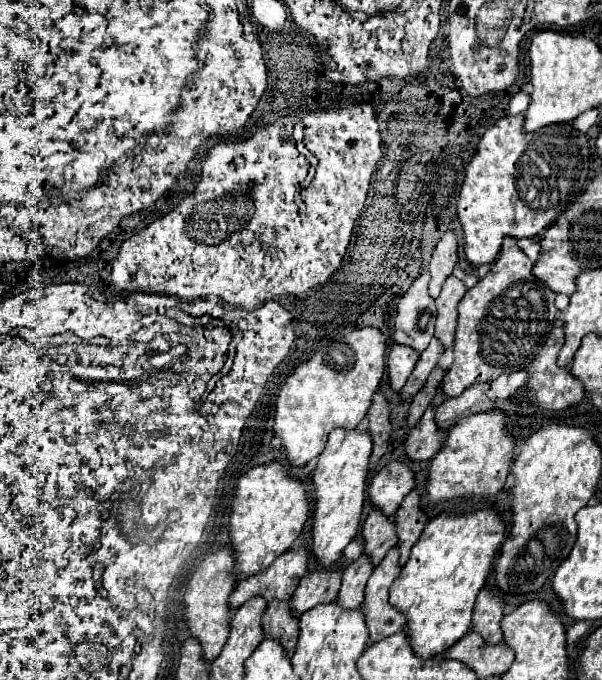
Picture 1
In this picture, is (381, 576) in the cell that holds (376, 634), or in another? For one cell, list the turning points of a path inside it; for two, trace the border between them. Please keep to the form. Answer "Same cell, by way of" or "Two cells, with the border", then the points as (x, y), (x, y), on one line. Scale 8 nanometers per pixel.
Same cell, by way of (372, 594)

